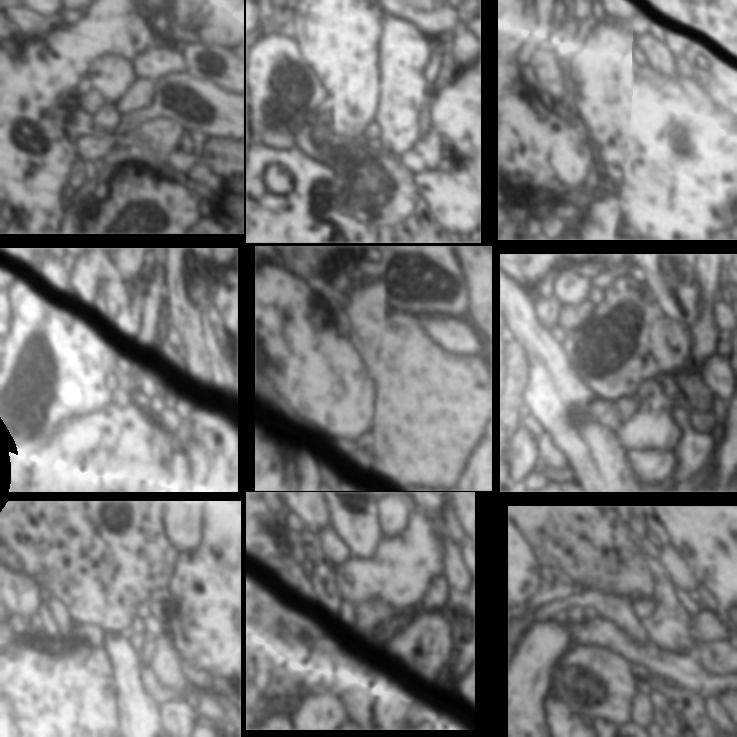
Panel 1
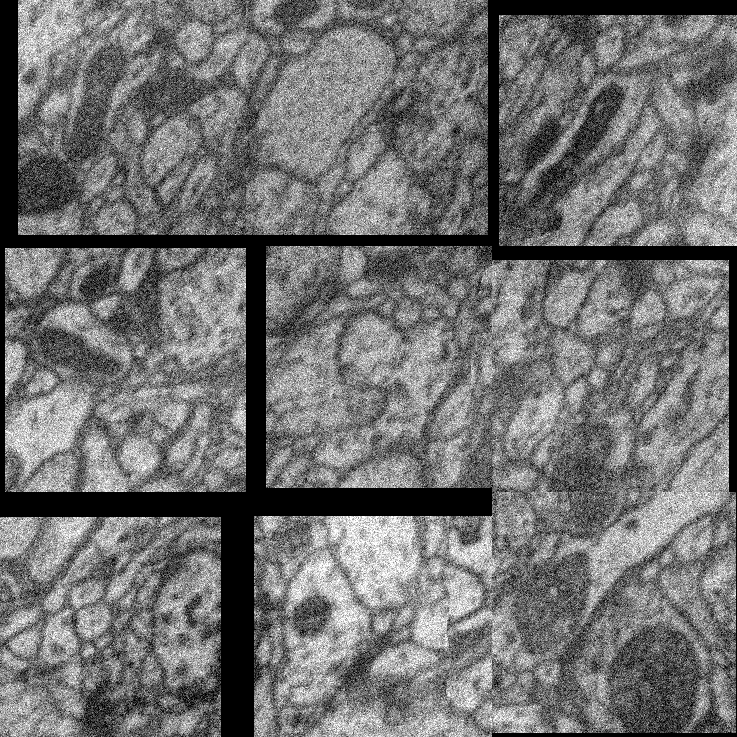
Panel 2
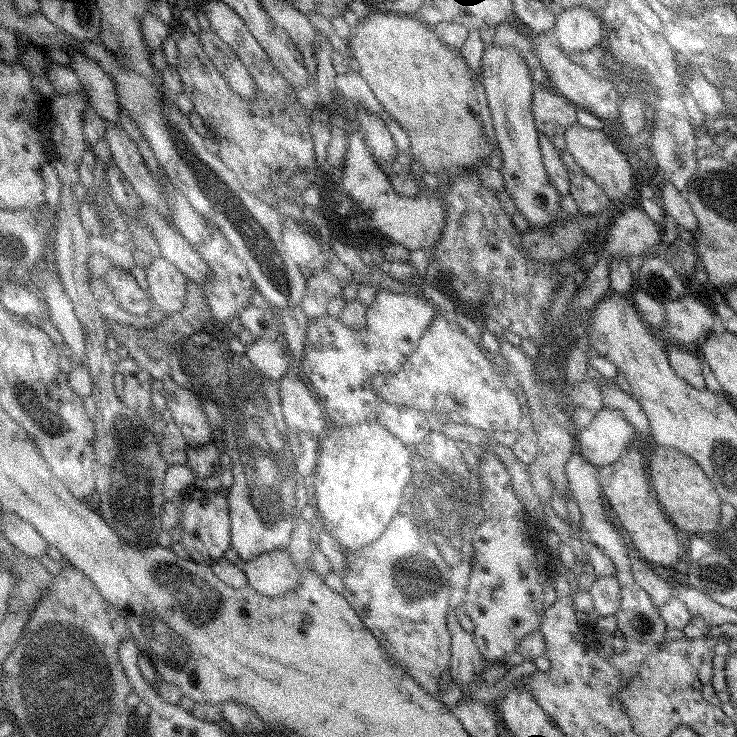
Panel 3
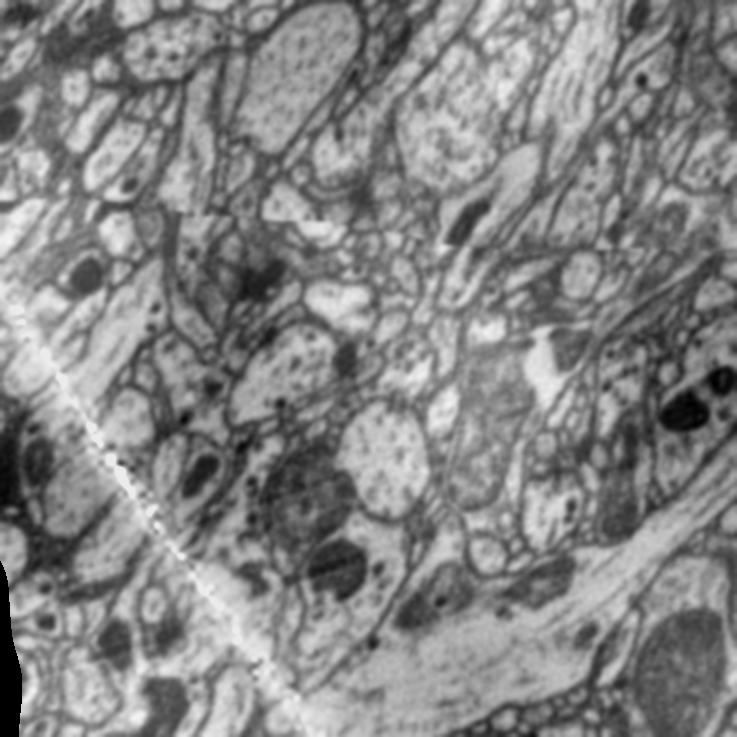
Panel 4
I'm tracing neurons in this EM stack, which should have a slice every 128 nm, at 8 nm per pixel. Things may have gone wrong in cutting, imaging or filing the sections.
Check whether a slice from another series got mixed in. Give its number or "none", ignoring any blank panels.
none

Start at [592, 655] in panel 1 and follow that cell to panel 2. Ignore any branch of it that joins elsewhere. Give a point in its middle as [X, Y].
[178, 138]

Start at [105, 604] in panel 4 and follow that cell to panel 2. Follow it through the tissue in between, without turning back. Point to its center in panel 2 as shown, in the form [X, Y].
[128, 527]

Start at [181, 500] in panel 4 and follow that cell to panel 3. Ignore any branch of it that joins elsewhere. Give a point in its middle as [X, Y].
[554, 446]

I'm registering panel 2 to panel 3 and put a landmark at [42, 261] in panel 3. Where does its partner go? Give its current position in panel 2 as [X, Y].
[692, 275]

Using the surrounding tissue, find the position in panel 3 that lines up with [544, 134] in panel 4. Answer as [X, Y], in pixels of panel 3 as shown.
[171, 142]

